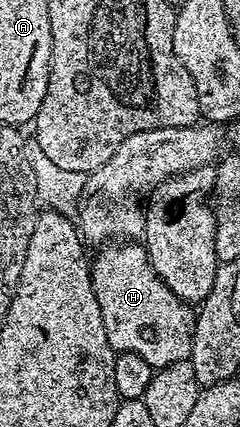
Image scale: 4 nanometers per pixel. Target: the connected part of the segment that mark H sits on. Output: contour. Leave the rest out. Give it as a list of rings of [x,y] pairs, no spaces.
[[[125,241],[120,245],[105,245],[91,259],[93,288],[99,301],[99,313],[103,313],[103,329],[107,329],[107,341],[113,346],[114,352],[135,353],[147,361],[154,369],[167,365],[175,365],[179,361],[189,359],[193,348],[193,330],[197,324],[194,308],[184,303],[155,273],[144,246],[137,241]]]

